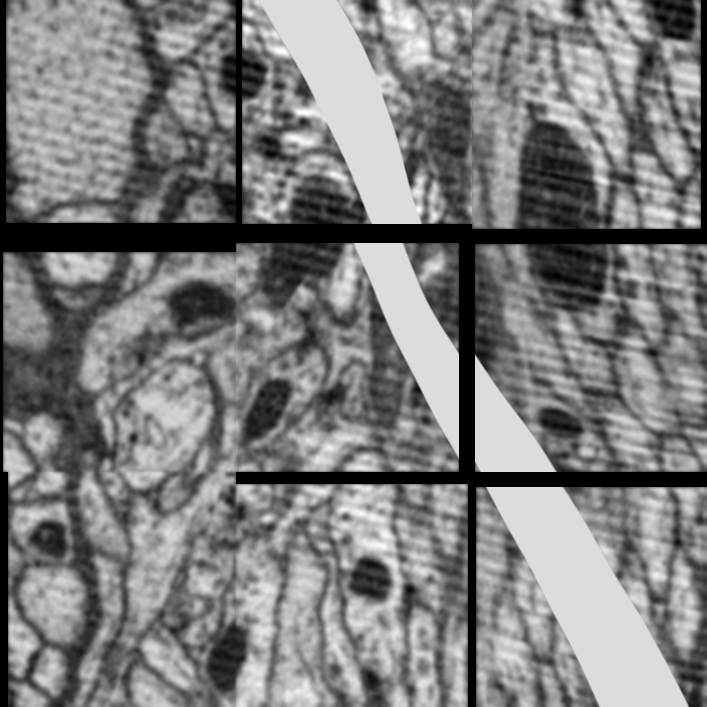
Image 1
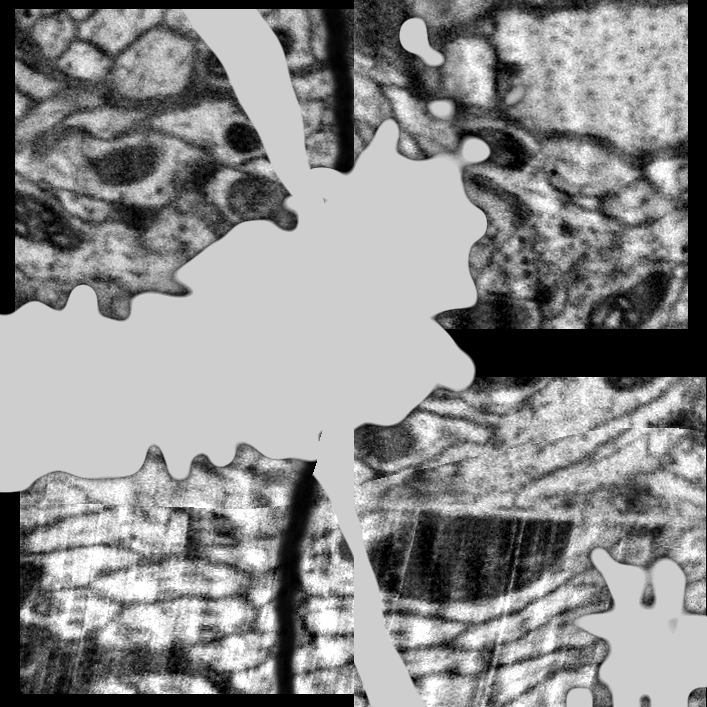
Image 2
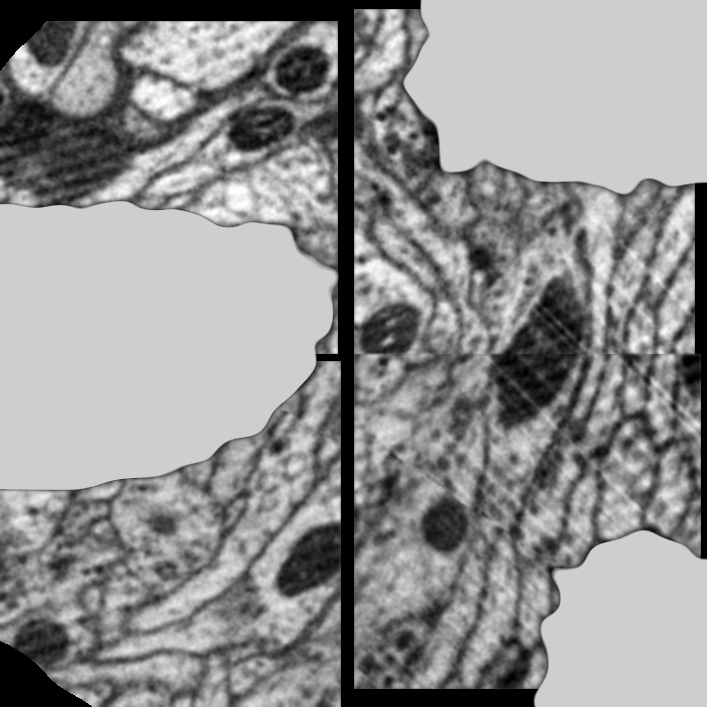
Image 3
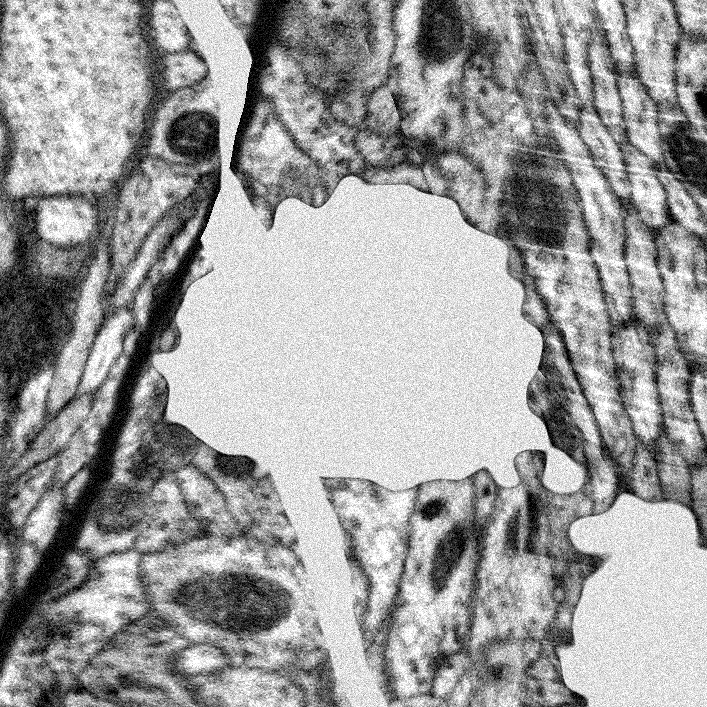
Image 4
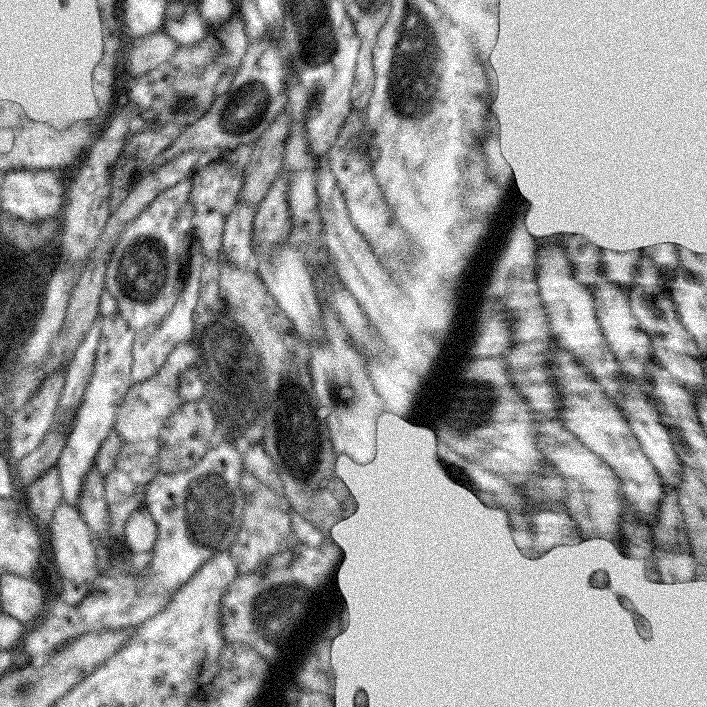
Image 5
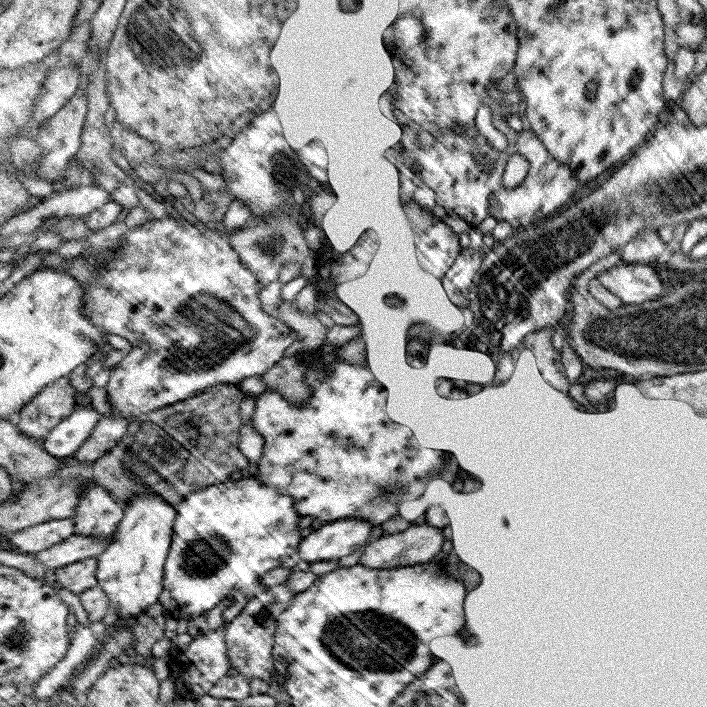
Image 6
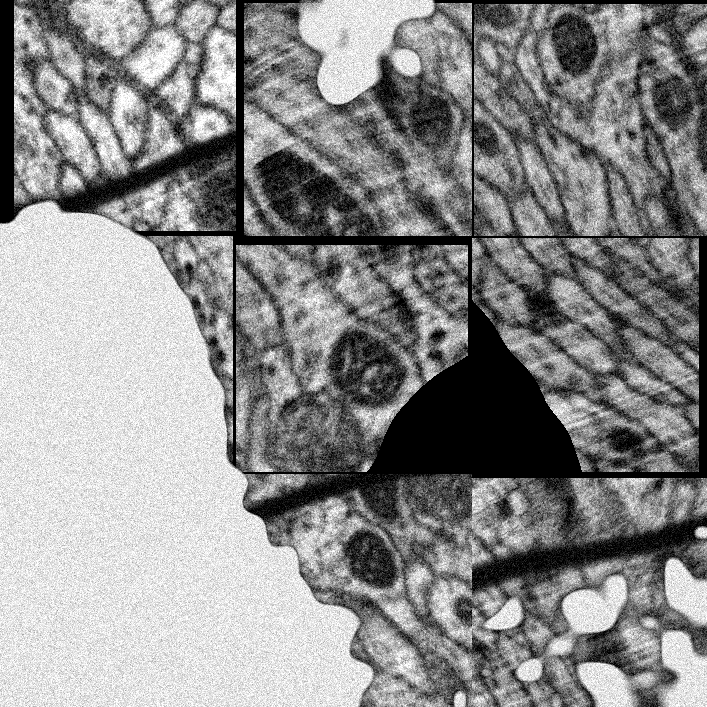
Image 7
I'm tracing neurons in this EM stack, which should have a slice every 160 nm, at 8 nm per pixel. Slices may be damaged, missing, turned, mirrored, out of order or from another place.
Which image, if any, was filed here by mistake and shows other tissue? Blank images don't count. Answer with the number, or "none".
6

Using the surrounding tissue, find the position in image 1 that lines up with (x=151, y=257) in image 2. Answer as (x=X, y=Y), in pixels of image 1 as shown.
(x=241, y=563)

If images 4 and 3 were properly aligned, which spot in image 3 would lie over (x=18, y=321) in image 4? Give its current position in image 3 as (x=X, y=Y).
(x=65, y=137)

